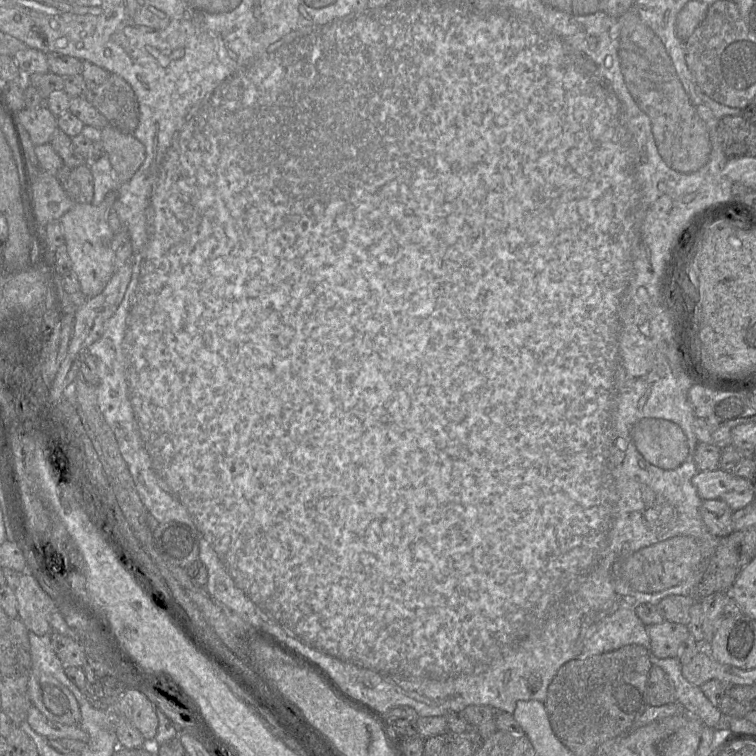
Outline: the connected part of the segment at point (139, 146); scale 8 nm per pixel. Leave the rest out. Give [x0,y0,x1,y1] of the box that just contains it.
[101,124,145,184]

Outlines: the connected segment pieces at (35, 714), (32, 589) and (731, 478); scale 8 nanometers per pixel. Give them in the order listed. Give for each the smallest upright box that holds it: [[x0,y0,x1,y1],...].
[[26,706,88,742],[14,571,57,636],[692,468,736,501]]

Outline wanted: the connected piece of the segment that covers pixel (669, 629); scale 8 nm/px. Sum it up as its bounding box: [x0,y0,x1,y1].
[647,620,689,658]

